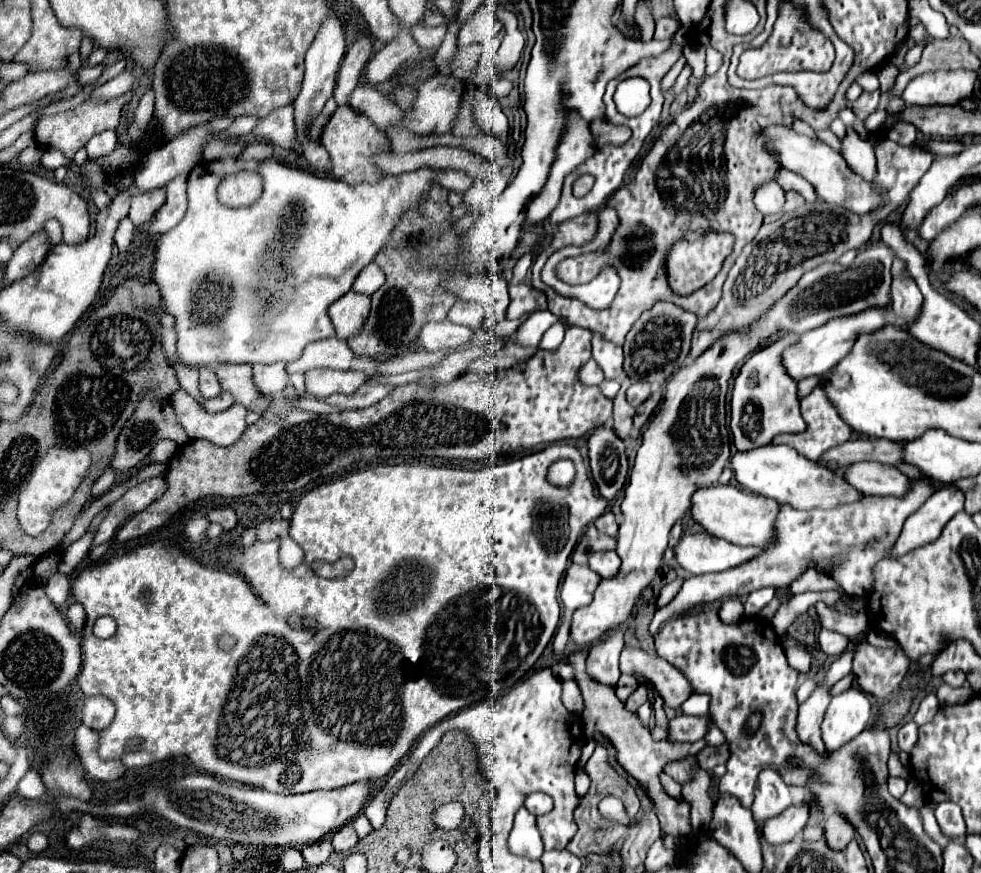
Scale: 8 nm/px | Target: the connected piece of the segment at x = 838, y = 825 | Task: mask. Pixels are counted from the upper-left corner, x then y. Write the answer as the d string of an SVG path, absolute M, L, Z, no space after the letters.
M833 815L831 821L825 823L825 843L831 849L843 851L853 837L855 837L855 829L841 815Z

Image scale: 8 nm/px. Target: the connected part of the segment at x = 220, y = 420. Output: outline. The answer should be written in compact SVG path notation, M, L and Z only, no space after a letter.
M179 389L175 395L171 395L171 405L175 409L177 421L191 439L207 439L211 443L231 445L247 429L247 409L239 403L231 405L221 413L209 413L197 399L193 399L187 391Z

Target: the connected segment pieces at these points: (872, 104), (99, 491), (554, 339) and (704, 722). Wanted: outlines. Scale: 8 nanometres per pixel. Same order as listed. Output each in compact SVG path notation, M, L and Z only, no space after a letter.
M873 91L873 93L863 93L855 103L853 103L853 111L861 117L861 120L867 119L879 105L881 91Z
M113 469L103 471L103 475L93 483L91 495L93 495L93 497L101 497L103 493L107 493L107 491L113 487L113 483L115 483L115 473L113 473Z
M555 323L547 329L547 333L543 335L541 339L541 349L547 349L547 351L553 351L561 341L563 341L563 333L565 333L565 327L563 323Z
M677 715L669 721L669 743L695 742L707 733L709 717L689 717Z

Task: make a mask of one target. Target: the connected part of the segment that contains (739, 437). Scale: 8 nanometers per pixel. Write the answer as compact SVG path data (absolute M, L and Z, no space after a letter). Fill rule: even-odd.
M787 333L773 345L767 345L753 353L739 369L731 393L731 431L735 437L735 447L739 451L751 451L755 447L769 445L771 439L779 433L799 433L807 427L799 411L797 381L785 371L781 357L783 351L793 343L797 343L797 335ZM749 403L755 405L755 411L745 411Z

